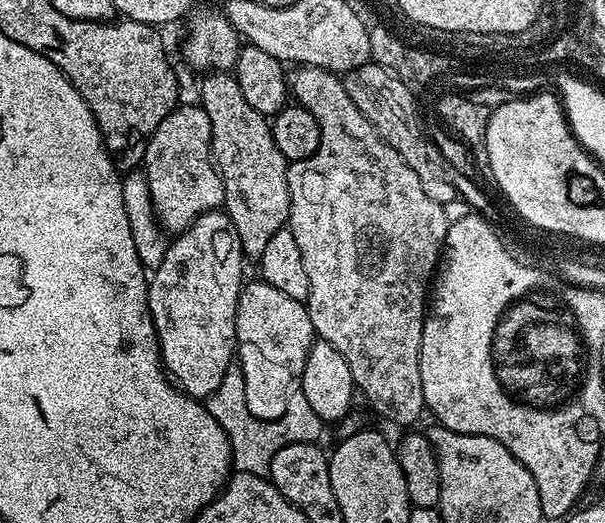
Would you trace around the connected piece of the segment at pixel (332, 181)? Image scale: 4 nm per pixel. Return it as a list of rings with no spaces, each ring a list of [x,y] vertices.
[[[309,66],[299,67],[295,72],[298,73],[295,76],[293,73],[288,80],[289,91],[297,103],[310,111],[312,118],[316,118],[320,126],[320,146],[316,154],[303,160],[293,161],[286,170],[290,195],[288,227],[292,238],[296,238],[296,246],[300,246],[300,258],[304,258],[304,270],[308,273],[308,298],[304,303],[314,327],[315,337],[336,346],[336,350],[344,354],[344,362],[348,362],[348,370],[352,370],[354,387],[364,391],[370,408],[373,407],[382,417],[396,424],[415,425],[412,423],[426,410],[423,387],[420,386],[420,342],[428,315],[428,293],[431,291],[432,281],[435,279],[436,269],[441,261],[446,242],[447,209],[432,198],[428,198],[428,194],[424,194],[424,186],[420,186],[420,178],[416,178],[412,166],[408,166],[408,162],[404,162],[404,158],[400,158],[400,154],[396,154],[396,150],[392,150],[392,146],[388,146],[388,142],[380,138],[372,122],[368,122],[368,118],[360,114],[356,102],[348,98],[345,83],[335,73]]]

